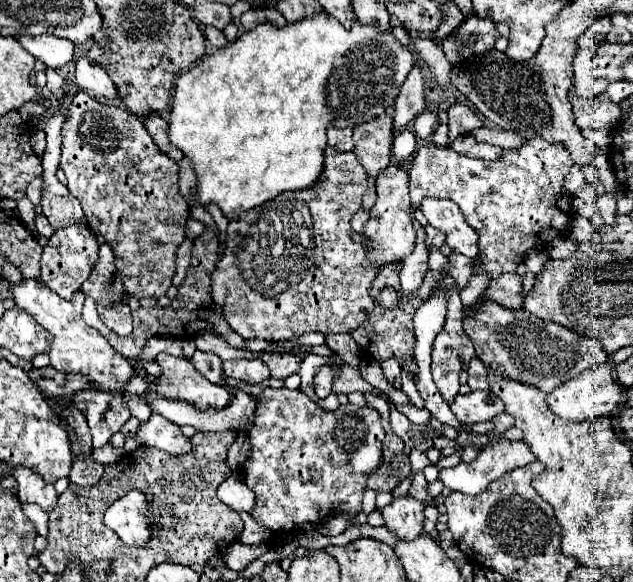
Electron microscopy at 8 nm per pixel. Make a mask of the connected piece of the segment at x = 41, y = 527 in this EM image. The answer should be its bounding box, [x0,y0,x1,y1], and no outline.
[22,504,48,536]

